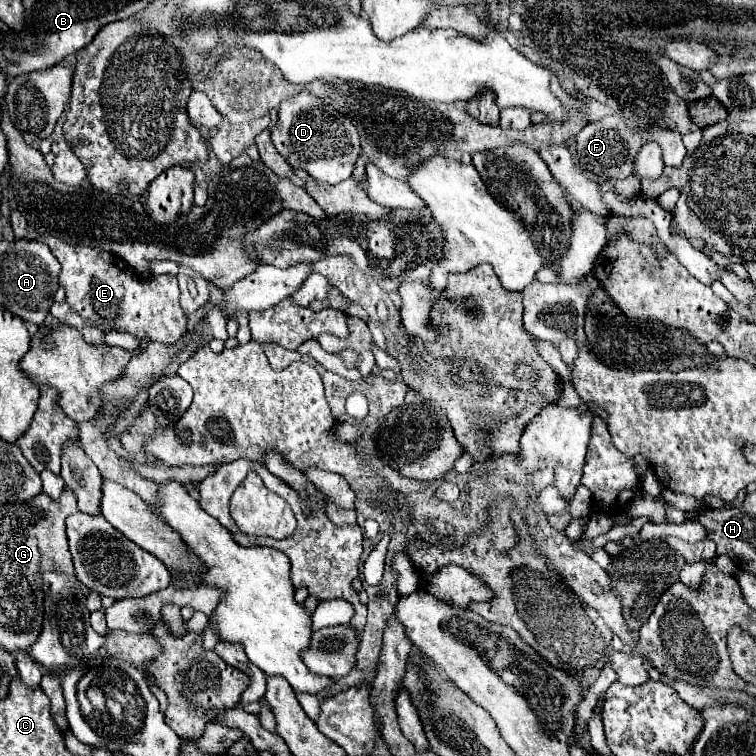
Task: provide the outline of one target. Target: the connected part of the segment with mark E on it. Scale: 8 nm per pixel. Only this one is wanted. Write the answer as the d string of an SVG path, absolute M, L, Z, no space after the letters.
M28 231L26 239L44 241L62 263L60 285L66 289L66 303L76 309L88 323L94 323L104 333L120 331L136 339L148 339L164 345L178 341L186 329L186 313L178 303L178 281L174 275L150 277L144 281L120 257L82 245L68 245L58 237L38 235Z

